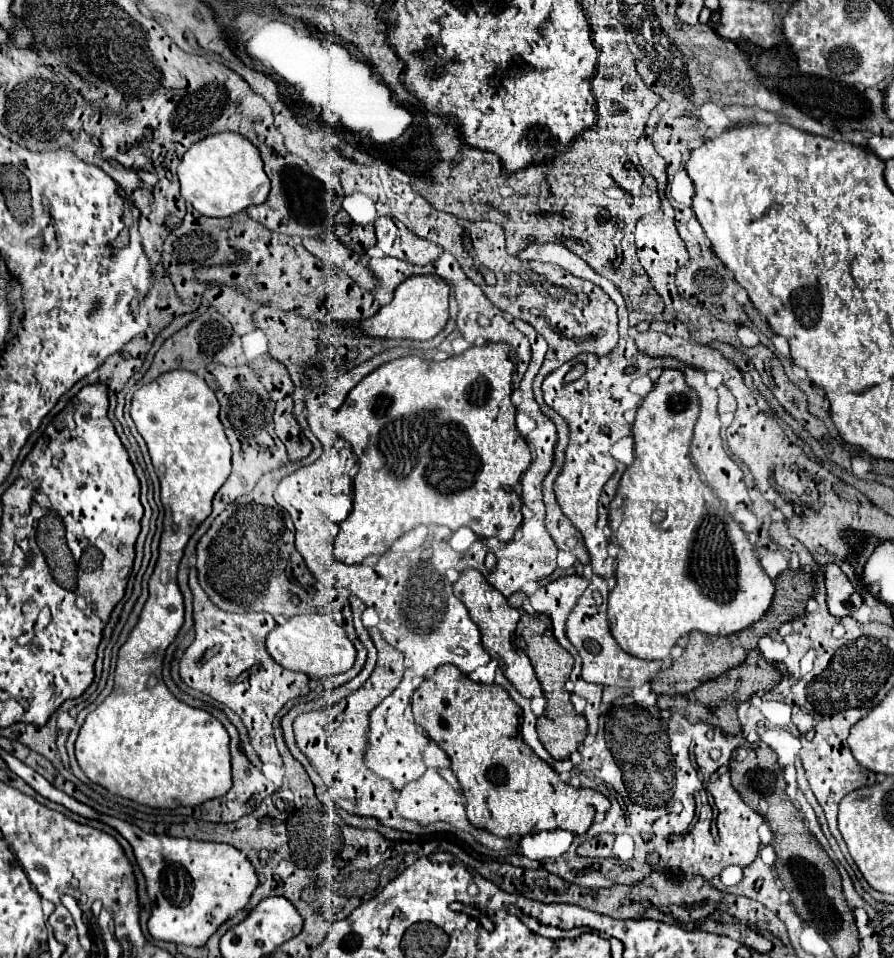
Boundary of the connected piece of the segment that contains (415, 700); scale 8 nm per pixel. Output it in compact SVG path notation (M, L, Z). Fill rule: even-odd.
M443 664L435 674L425 680L411 698L415 722L435 740L449 756L451 770L457 776L463 796L467 800L467 818L473 826L489 830L497 836L525 836L541 830L563 828L575 834L585 834L597 812L609 810L609 800L591 788L573 788L561 782L559 774L551 770L541 758L535 758L535 752L523 742L519 734L519 706L511 702L507 690L497 684L473 682L457 666Z

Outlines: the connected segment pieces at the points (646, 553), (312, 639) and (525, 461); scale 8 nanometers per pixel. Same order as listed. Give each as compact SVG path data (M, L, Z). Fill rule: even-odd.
M667 368L663 370L663 374L659 376L659 380L655 382L655 388L643 398L639 410L637 410L637 418L633 422L633 440L635 440L635 462L623 472L623 478L621 478L621 484L619 484L619 490L617 490L617 496L613 498L611 502L611 542L615 542L619 548L621 548L621 554L617 556L617 570L615 570L615 580L617 580L617 586L611 590L609 594L609 624L611 624L611 634L613 638L617 640L617 644L637 656L637 658L643 658L643 660L659 660L659 658L667 658L671 654L671 648L675 646L675 642L683 636L683 634L689 634L693 630L699 630L699 632L705 632L705 634L735 634L747 626L751 626L753 622L757 622L769 608L771 604L771 598L775 594L775 584L773 580L763 572L761 564L759 564L759 558L757 558L757 552L755 552L755 546L749 542L747 534L743 532L743 528L739 526L739 522L735 522L731 518L731 514L727 514L727 510L723 510L723 502L719 502L719 496L713 494L713 490L701 480L693 460L691 460L691 438L693 438L693 428L695 428L695 422L697 422L697 416L699 416L699 396L695 394L695 390L691 386L687 386L685 382L685 374L681 370L673 370L673 368ZM655 510L661 510L665 516L663 520L659 522L653 522L653 512Z
M297 614L267 634L267 652L283 668L303 672L309 678L325 678L347 672L355 662L355 648L345 630L329 614Z
M487 342L485 346L471 346L463 354L453 354L443 362L423 360L419 356L403 356L397 360L391 360L379 368L375 368L371 374L367 374L349 394L343 406L337 410L335 418L335 432L345 438L353 452L359 458L359 472L353 482L353 510L347 516L345 522L341 522L341 530L335 536L335 556L343 564L361 564L371 554L385 554L395 538L409 532L417 524L439 524L447 526L451 530L457 530L461 526L469 526L479 538L499 538L501 542L509 542L513 538L513 532L519 528L523 514L523 502L519 496L519 478L527 470L531 462L531 452L527 448L525 438L515 428L515 406L511 402L511 376L515 372L515 354L511 348L503 342Z

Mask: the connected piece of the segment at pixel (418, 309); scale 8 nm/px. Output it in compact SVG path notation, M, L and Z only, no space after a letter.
M437 274L411 276L395 288L395 296L387 306L381 306L381 310L373 318L361 320L359 326L369 336L429 340L443 330L449 318L449 292L451 286Z

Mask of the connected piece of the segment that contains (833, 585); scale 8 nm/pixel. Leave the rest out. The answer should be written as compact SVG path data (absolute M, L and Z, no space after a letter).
M837 564L825 566L825 584L827 584L827 606L833 616L849 616L859 610L863 598L841 572Z

